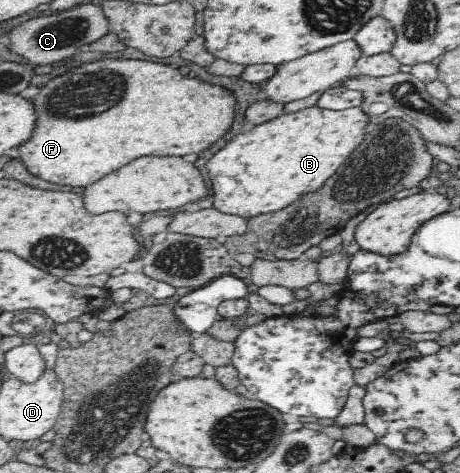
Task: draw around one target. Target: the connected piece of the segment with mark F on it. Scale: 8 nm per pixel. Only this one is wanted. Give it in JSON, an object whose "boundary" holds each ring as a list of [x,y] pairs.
{"boundary":[[[105,59],[104,61],[95,61],[95,63],[80,64],[74,69],[68,70],[66,73],[50,80],[47,85],[41,88],[41,92],[33,96],[33,110],[35,110],[36,126],[33,129],[31,137],[16,149],[19,152],[19,159],[26,167],[26,170],[49,183],[59,183],[59,185],[69,185],[69,187],[85,187],[91,185],[95,181],[99,181],[101,177],[105,177],[107,173],[121,169],[123,165],[127,165],[133,159],[139,159],[143,155],[169,155],[169,157],[183,157],[189,153],[199,153],[205,147],[209,147],[211,143],[215,143],[221,135],[231,128],[234,118],[235,98],[225,88],[215,85],[209,85],[199,79],[189,79],[188,76],[182,77],[176,67],[162,65],[159,63],[150,63],[149,61],[137,61],[135,59]]]}

